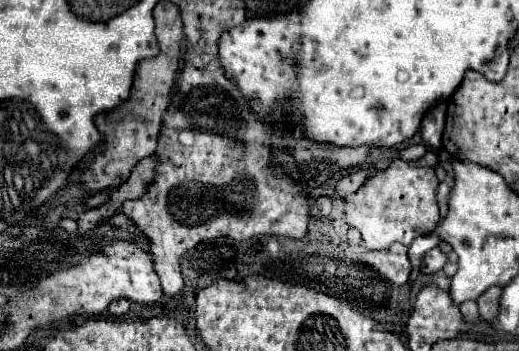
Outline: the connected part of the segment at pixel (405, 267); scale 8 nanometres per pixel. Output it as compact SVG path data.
M399 242L384 250L365 251L361 259L395 285L405 285L409 279L411 263L407 257L407 247Z

